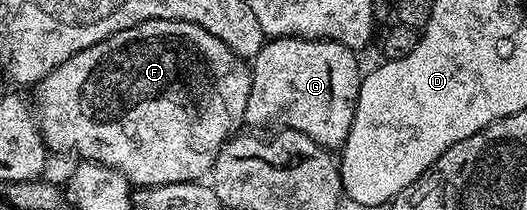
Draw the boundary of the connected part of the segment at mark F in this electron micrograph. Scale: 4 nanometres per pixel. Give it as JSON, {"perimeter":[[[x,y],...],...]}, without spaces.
{"perimeter":[[[147,20],[141,24],[131,24],[126,30],[66,58],[66,62],[62,62],[53,72],[41,78],[34,88],[36,100],[40,103],[38,106],[35,105],[34,115],[40,126],[40,136],[51,151],[75,154],[81,161],[92,161],[116,169],[137,189],[163,184],[191,184],[211,173],[212,164],[220,149],[237,135],[239,128],[236,127],[244,124],[251,81],[252,69],[249,61],[234,54],[234,50],[230,50],[230,46],[222,42],[222,38],[214,38],[210,30],[202,30],[202,26],[181,20]]]}

